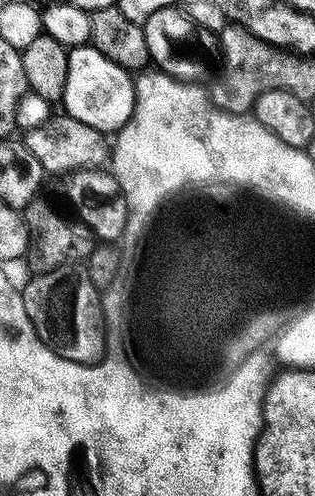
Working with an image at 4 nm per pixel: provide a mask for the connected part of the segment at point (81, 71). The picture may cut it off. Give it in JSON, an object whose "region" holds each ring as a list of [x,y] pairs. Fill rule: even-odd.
{"region":[[[93,45],[73,46],[68,52],[68,83],[64,87],[61,104],[66,105],[65,112],[71,117],[96,127],[107,135],[117,134],[124,128],[134,110],[135,78],[124,67],[112,63]]]}

